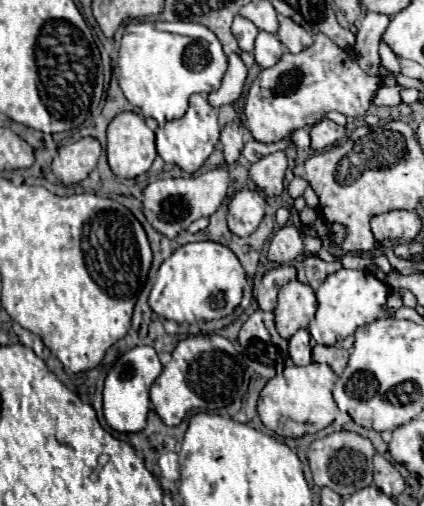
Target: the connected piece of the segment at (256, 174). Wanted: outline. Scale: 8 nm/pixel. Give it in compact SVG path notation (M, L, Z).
M274 152L250 166L250 178L266 196L280 196L284 190L284 172L286 172L286 154Z

